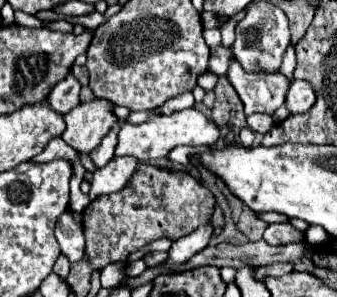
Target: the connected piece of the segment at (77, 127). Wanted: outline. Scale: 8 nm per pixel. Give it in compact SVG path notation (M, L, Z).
M93 99L77 105L65 115L67 129L61 137L75 151L89 153L101 143L105 133L109 133L109 129L119 123L113 109L115 105L105 99Z

